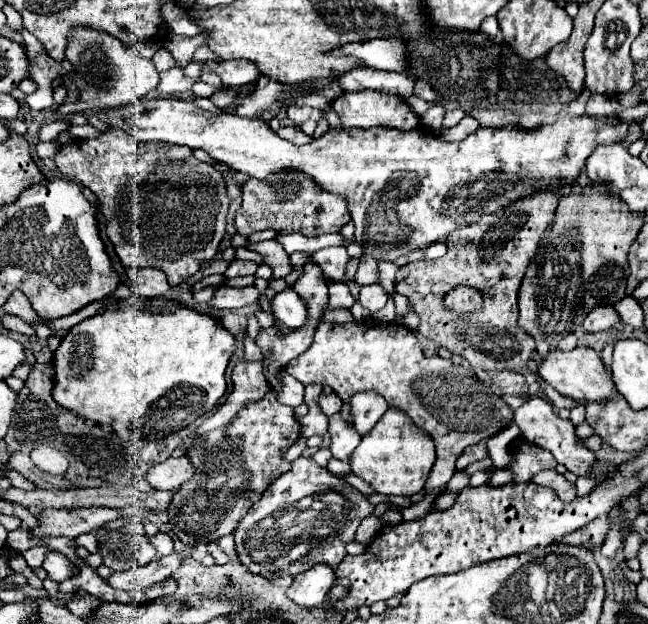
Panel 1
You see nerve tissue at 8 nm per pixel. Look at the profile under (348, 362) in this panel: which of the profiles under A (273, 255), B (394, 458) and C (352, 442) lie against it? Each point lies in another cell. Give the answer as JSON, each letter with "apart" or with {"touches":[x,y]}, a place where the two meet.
{"A":"apart","B":{"touches":[426,431]},"C":{"touches":[344,418]}}

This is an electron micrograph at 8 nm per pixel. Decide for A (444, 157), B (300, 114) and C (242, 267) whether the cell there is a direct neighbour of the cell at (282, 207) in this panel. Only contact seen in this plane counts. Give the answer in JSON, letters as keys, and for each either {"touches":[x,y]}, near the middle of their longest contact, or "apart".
{"A":{"touches":[320,187]},"B":"apart","C":"apart"}

